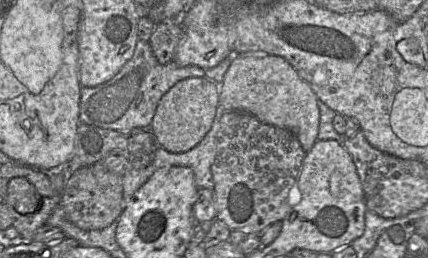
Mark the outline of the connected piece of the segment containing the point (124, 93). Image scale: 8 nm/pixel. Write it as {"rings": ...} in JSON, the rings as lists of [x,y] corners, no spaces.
{"rings":[[[138,40],[133,56],[109,81],[95,87],[81,87],[79,122],[102,129],[129,132],[134,128],[150,129],[156,109],[162,97],[178,82],[189,78],[204,77],[206,70],[198,66],[181,67],[174,61],[165,65],[156,59],[149,41]]]}

